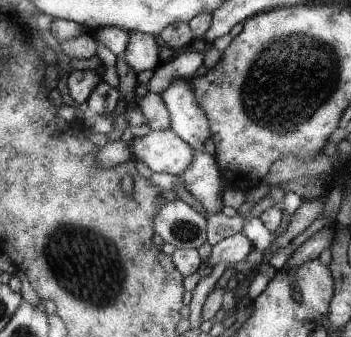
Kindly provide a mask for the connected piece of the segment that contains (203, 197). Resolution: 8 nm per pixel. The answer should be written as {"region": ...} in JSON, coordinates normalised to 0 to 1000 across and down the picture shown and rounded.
{"region":[[[553,448],[547,493],[524,516],[519,534],[530,540],[530,564],[570,599],[575,617],[595,638],[627,632],[635,620],[635,564],[630,516],[615,472],[590,448]]]}

